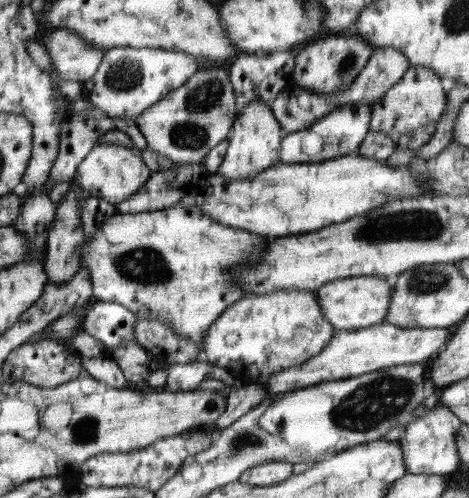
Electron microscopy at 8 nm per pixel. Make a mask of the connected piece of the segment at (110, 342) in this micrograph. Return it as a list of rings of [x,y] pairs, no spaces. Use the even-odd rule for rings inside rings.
[[[90,302],[83,331],[113,351],[125,341],[137,341],[135,325],[139,315],[114,302]]]

